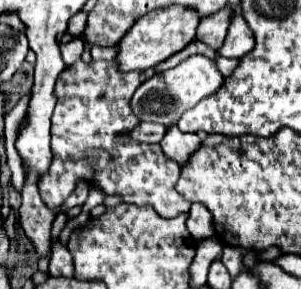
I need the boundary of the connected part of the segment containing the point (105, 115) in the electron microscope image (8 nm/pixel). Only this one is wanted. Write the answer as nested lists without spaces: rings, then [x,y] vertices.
[[[192,41],[188,47],[184,47],[184,51],[178,51],[160,63],[160,67],[142,71],[140,77],[132,77],[132,73],[120,75],[120,71],[114,67],[114,61],[92,61],[90,65],[78,61],[62,71],[56,83],[58,103],[52,115],[54,159],[50,171],[42,175],[38,183],[40,195],[48,197],[48,207],[52,211],[56,211],[72,195],[78,179],[86,179],[88,183],[98,185],[106,195],[122,195],[126,203],[150,205],[162,217],[188,213],[190,203],[176,191],[180,167],[164,157],[160,145],[120,141],[116,135],[126,133],[140,123],[130,111],[132,93],[152,75],[176,67],[190,55],[204,55],[214,59],[216,51],[200,41]]]

